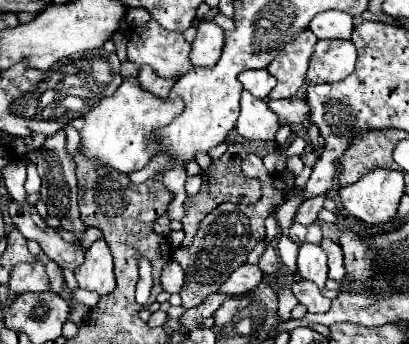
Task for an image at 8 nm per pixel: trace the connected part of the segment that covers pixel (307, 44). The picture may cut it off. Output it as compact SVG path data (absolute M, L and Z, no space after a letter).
M304 30L304 34L300 34L294 42L284 46L284 50L272 60L268 72L278 80L278 84L268 94L270 100L290 98L298 92L298 88L304 84L308 62L316 42L318 38L312 34L312 30Z

